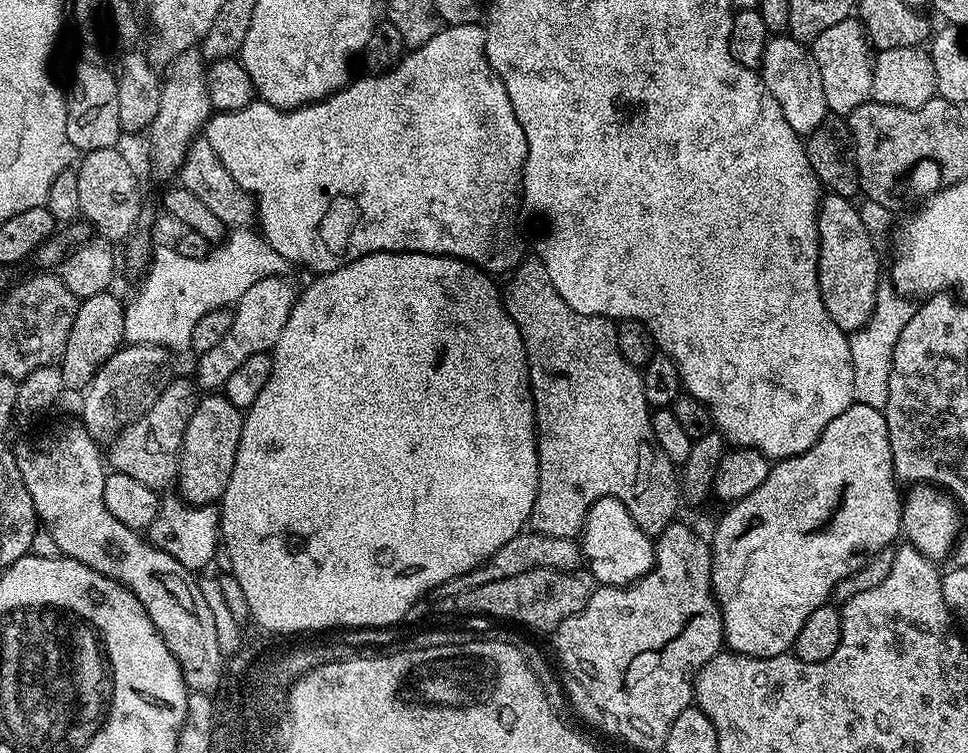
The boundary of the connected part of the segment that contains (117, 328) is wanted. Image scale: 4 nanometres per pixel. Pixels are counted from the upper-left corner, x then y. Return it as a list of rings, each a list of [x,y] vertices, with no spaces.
[[[109,290],[102,294],[94,294],[90,298],[79,301],[78,314],[74,314],[74,326],[70,326],[70,338],[66,338],[66,350],[60,355],[58,367],[65,385],[69,389],[83,390],[98,374],[98,370],[125,343],[124,310],[125,301]]]

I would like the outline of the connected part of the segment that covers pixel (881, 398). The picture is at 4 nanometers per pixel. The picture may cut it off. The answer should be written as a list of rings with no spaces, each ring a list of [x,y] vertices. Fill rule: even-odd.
[[[881,286],[876,290],[874,314],[866,326],[851,333],[848,345],[850,358],[854,362],[854,394],[855,403],[874,406],[881,410],[886,406],[886,398],[890,398],[890,366],[894,358],[894,346],[898,342],[898,334],[910,322],[914,304],[907,296],[899,295],[891,286]]]

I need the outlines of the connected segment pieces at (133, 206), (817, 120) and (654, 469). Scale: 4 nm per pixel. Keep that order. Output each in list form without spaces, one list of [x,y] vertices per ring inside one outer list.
[[[119,147],[85,152],[75,170],[78,176],[80,216],[92,223],[97,237],[109,242],[127,241],[137,231],[140,220],[140,184],[132,164],[120,153]]]
[[[776,34],[769,39],[762,54],[758,75],[774,94],[786,122],[801,134],[813,132],[830,115],[826,106],[826,93],[822,91],[822,77],[818,75],[818,62],[814,62],[809,45],[795,40],[790,34]]]
[[[535,258],[527,260],[525,259],[507,277],[508,285],[503,285],[502,299],[504,308],[510,314],[514,326],[518,326],[518,334],[522,334],[522,342],[528,359],[528,384],[532,387],[532,405],[536,408],[536,453],[540,459],[540,477],[532,507],[531,527],[547,536],[579,537],[580,533],[584,531],[584,519],[592,503],[603,496],[613,496],[624,503],[630,518],[634,518],[634,522],[638,522],[638,526],[644,533],[653,538],[661,536],[666,530],[666,526],[677,519],[676,511],[680,508],[680,500],[682,501],[682,484],[678,479],[677,469],[670,462],[670,458],[666,458],[662,446],[658,446],[658,442],[654,438],[652,412],[646,402],[646,394],[642,390],[641,369],[626,362],[626,358],[622,358],[622,350],[618,350],[616,324],[613,321],[607,320],[604,316],[578,314],[578,310],[570,310],[570,306],[566,306],[566,302],[558,294],[558,290],[554,290],[554,282],[550,282],[550,274],[546,274],[546,266],[542,266],[540,261]]]

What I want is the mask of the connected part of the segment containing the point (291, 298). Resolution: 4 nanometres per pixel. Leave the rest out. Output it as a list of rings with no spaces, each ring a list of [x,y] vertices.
[[[271,276],[262,278],[262,282],[254,282],[254,286],[250,286],[250,290],[246,290],[246,294],[242,294],[242,298],[234,305],[230,334],[226,334],[226,338],[222,338],[222,342],[214,346],[214,350],[199,353],[200,365],[196,368],[196,376],[194,375],[195,383],[204,390],[223,389],[230,374],[234,374],[234,370],[238,370],[238,366],[242,366],[246,358],[254,358],[254,354],[263,352],[271,353],[278,342],[278,334],[282,334],[282,326],[286,326],[286,318],[290,318],[290,310],[296,305],[297,295],[297,289],[292,289],[291,282],[284,276]]]

